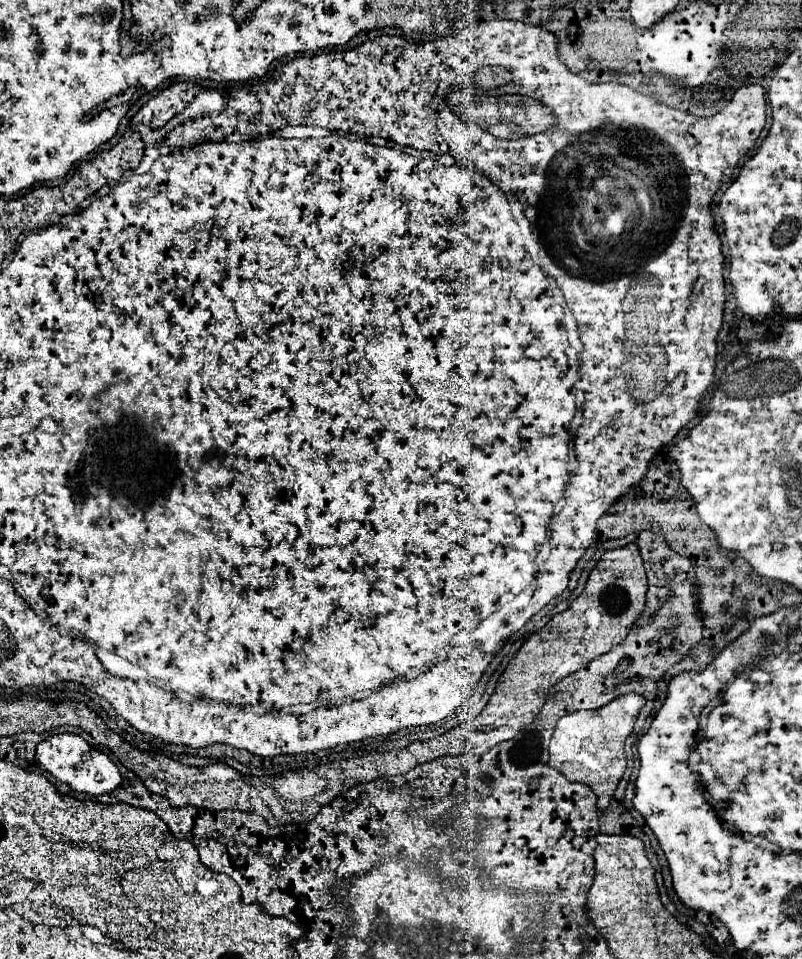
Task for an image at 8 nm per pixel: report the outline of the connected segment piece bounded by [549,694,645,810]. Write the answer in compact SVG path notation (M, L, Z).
M623 694L597 710L579 710L567 714L559 720L553 744L549 766L559 770L569 782L581 782L593 788L597 794L597 808L605 810L617 790L617 784L625 772L625 740L633 732L635 718L645 706L645 698L639 694Z

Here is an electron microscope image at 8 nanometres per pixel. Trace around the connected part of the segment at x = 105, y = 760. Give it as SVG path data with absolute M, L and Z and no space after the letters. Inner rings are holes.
M63 732L63 734L55 734L55 736L45 738L43 742L39 742L35 756L37 756L39 766L43 766L57 780L67 782L77 792L87 792L91 796L101 796L105 792L115 790L121 784L121 774L119 774L117 764L107 754L89 746L89 742L83 740L77 734Z

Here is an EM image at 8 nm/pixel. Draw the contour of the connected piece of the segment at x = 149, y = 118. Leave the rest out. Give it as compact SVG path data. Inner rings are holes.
M175 82L137 112L139 120L149 128L163 128L175 114L185 110L199 91L199 86L193 86L193 82Z

